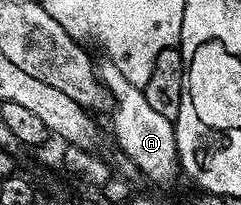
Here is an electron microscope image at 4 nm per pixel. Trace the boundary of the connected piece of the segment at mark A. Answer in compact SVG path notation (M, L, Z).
M102 58L96 64L100 82L109 93L113 135L121 151L153 183L173 183L179 179L179 160L175 141L174 120L163 117L147 101L142 88L131 85L110 59Z

